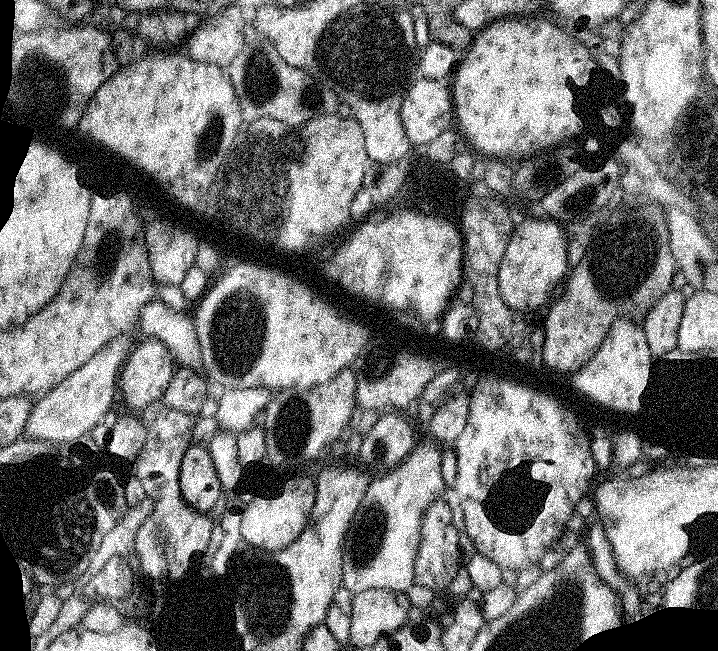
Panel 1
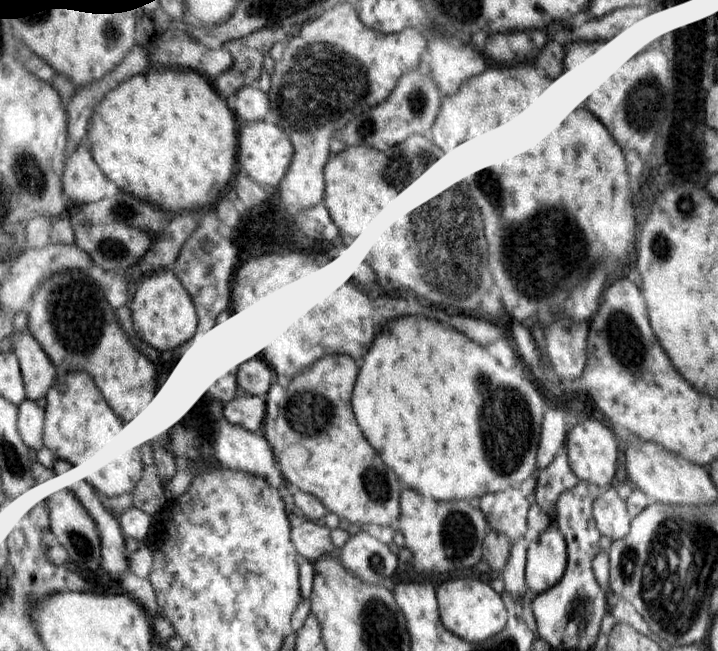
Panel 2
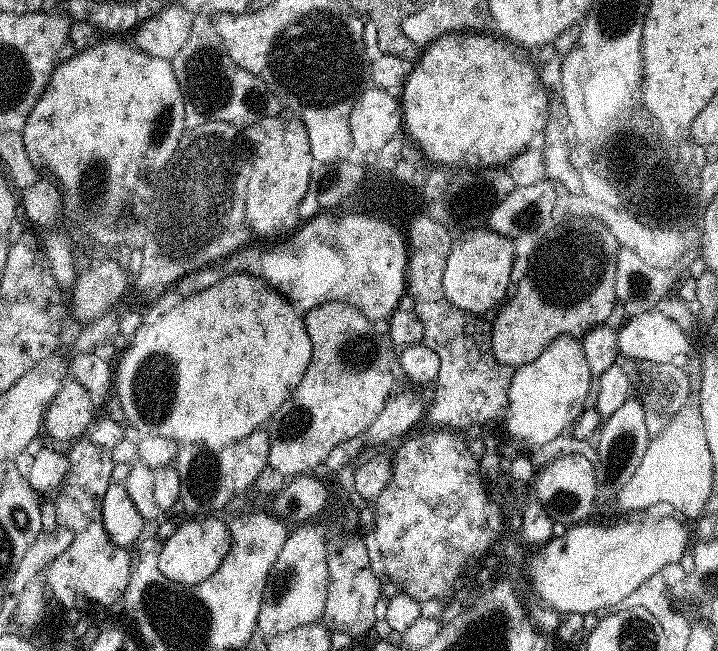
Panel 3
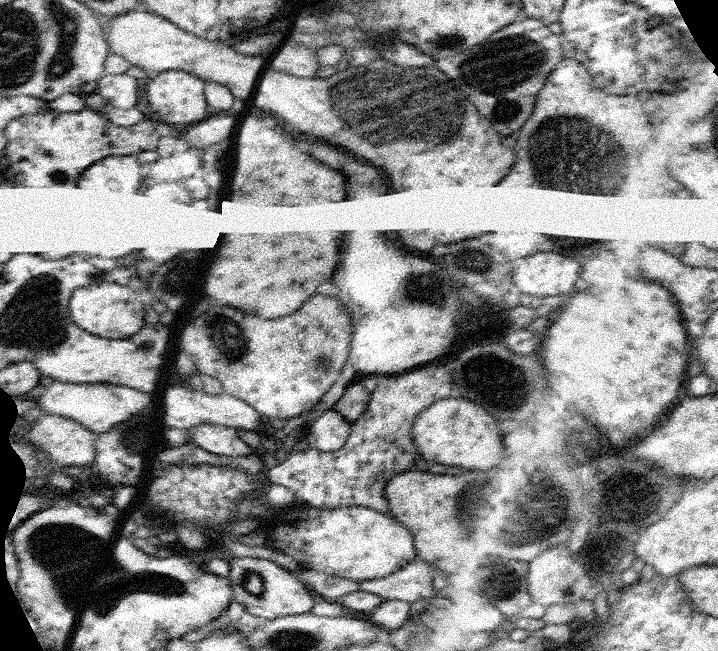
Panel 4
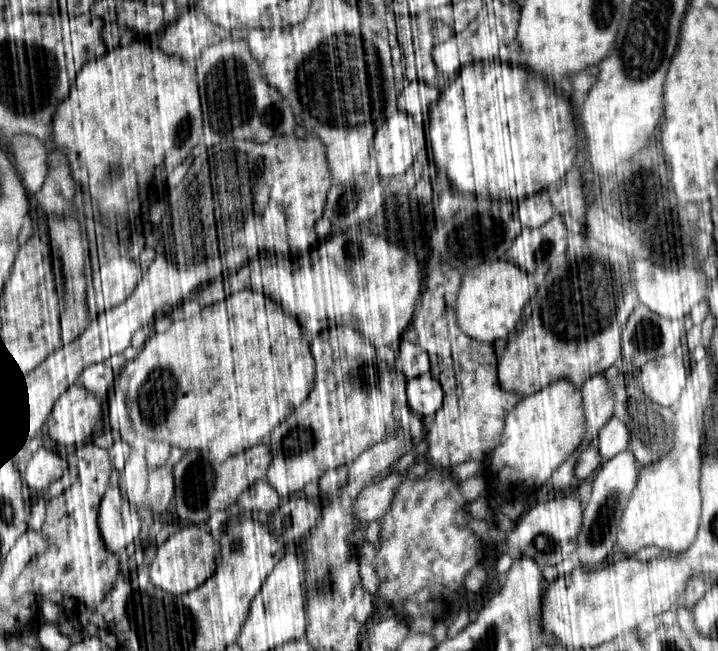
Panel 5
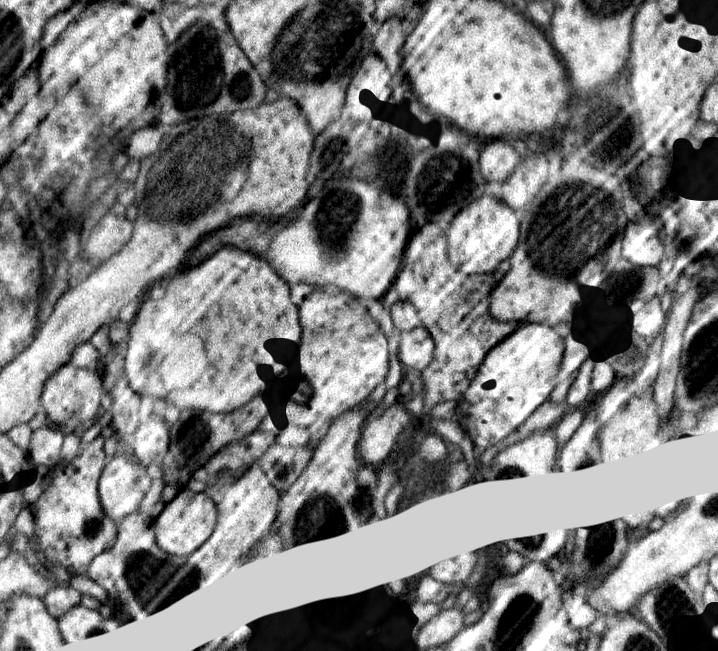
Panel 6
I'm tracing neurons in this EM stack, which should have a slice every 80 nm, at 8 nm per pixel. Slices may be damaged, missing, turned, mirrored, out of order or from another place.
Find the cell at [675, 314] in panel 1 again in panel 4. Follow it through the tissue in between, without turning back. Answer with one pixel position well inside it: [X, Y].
[411, 583]

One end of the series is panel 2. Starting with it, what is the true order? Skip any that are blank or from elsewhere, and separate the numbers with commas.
2, 1, 3, 5, 4, 6

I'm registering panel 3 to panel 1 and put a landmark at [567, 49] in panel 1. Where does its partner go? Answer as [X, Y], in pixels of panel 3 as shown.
[510, 73]

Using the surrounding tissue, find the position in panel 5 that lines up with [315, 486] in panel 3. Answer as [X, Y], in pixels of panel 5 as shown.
[310, 508]

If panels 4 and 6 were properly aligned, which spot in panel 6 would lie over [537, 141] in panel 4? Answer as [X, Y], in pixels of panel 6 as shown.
[284, 74]

